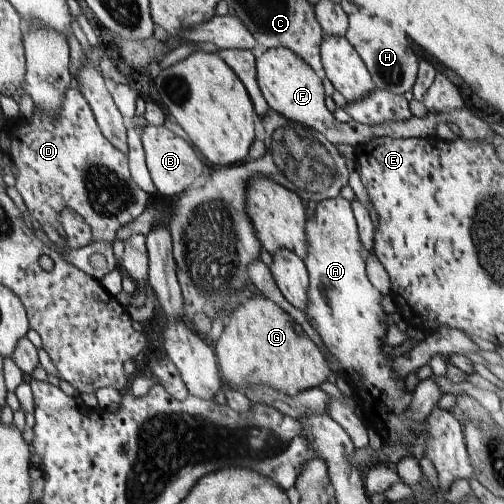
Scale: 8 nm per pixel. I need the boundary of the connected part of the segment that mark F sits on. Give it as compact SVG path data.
M276 48L261 50L256 55L256 78L262 96L266 99L270 110L284 114L286 118L300 125L309 126L324 134L332 144L364 144L374 137L410 138L433 137L438 124L436 112L429 112L424 117L412 116L402 122L382 122L380 124L362 124L351 121L350 124L342 123L333 116L324 104L325 94L322 79L304 62L295 51L290 48Z

